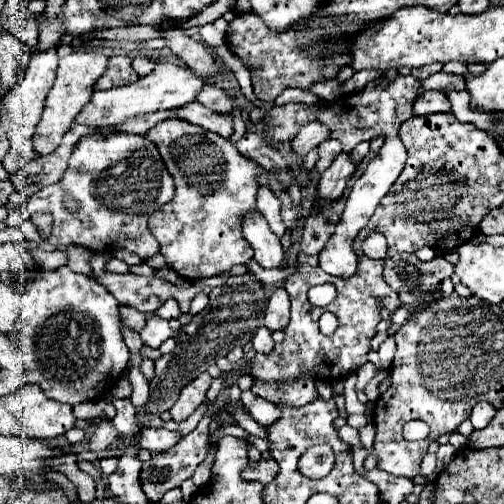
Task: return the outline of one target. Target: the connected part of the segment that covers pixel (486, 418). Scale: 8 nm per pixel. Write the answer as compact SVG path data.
M477 402L473 406L473 410L471 410L469 420L473 422L473 428L485 428L491 422L491 418L495 416L495 412L497 412L497 408L493 404L489 404L489 402Z

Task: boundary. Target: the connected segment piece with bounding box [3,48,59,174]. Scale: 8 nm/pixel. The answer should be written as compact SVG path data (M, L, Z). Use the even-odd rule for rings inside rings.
M47 48L47 50L35 50L31 52L31 64L25 72L25 76L19 80L19 84L15 84L15 88L3 98L3 104L5 104L5 110L9 114L9 142L11 142L11 150L9 154L5 156L3 160L3 166L5 170L11 174L11 172L17 172L19 168L23 168L27 162L31 162L35 158L35 152L33 152L33 146L31 146L31 136L33 136L33 128L37 124L37 120L41 118L41 112L43 112L43 104L45 104L45 96L49 92L49 88L53 86L53 80L55 80L55 70L57 70L57 62L59 62L59 56L57 56L57 48Z

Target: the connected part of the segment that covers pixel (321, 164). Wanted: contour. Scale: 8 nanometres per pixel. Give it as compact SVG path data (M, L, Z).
M327 138L325 142L319 144L319 158L317 158L317 170L323 172L325 168L331 166L331 162L335 160L335 156L341 152L341 142L335 138Z

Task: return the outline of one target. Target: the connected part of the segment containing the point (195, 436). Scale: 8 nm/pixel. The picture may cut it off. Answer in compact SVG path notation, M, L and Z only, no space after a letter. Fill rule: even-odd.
M207 410L205 416L201 418L199 426L189 432L187 436L183 436L173 448L169 448L167 452L161 452L161 454L155 454L151 460L143 462L143 468L141 468L141 484L143 484L143 490L145 490L145 496L151 500L151 502L159 502L161 496L175 488L175 486L181 486L181 482L185 482L187 478L191 478L191 474L195 472L197 464L203 462L207 450L209 450L209 422L211 422L211 412Z

